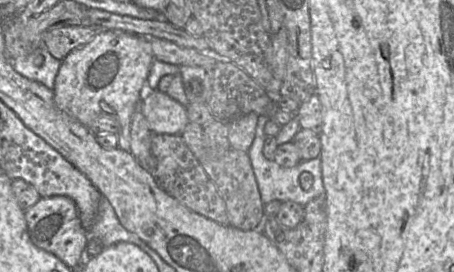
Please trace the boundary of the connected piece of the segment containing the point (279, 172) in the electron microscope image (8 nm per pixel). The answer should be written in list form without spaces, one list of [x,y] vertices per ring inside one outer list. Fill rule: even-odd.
[[[258,116],[255,138],[250,149],[247,151],[253,172],[255,174],[261,199],[264,203],[269,203],[274,200],[291,200],[304,206],[311,200],[325,193],[322,178],[321,159],[318,157],[307,161],[300,161],[294,167],[282,167],[274,160],[267,159],[263,154],[263,147],[265,139],[267,138],[267,135],[265,135],[264,132],[264,127],[268,120],[269,118],[267,116]],[[303,172],[310,173],[313,177],[313,183],[309,190],[304,190],[301,187],[300,176]]]

